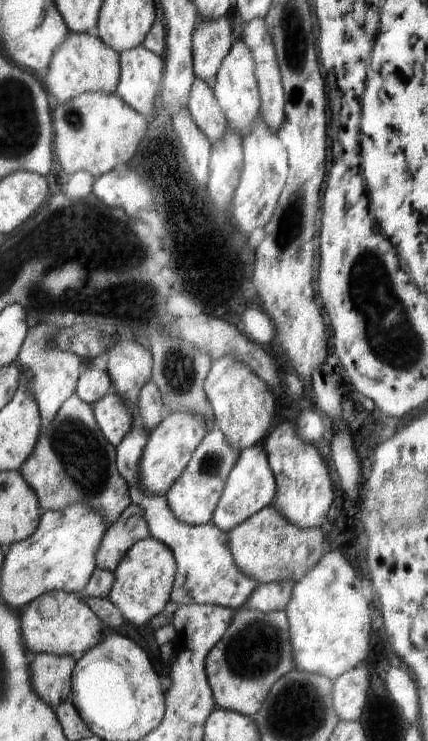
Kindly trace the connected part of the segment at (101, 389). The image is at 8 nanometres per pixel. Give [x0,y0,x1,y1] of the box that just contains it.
[75,362,113,406]

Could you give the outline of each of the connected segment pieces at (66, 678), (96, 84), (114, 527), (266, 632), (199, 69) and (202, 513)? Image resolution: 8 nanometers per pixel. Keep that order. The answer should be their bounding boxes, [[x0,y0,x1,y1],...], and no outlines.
[[29,652,75,708],[43,33,120,104],[97,502,150,572],[205,607,295,717],[193,16,232,85],[165,424,239,526]]

